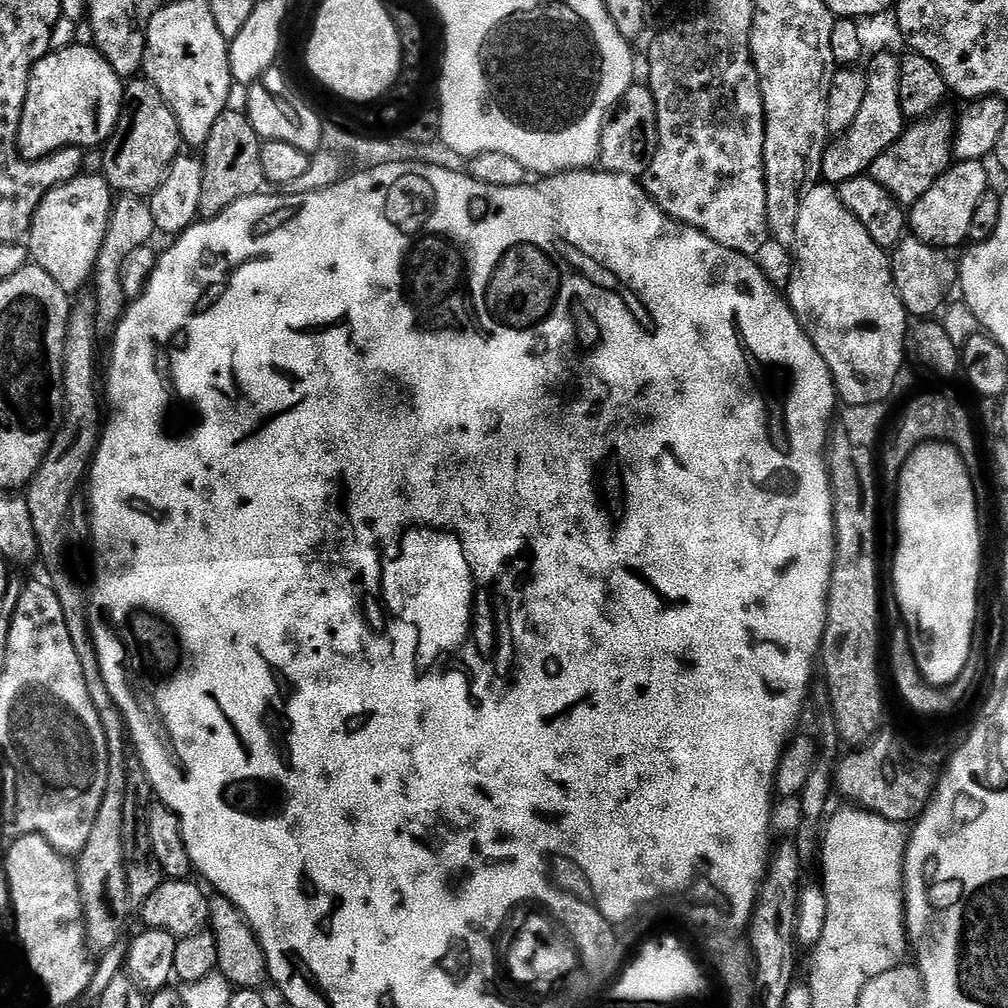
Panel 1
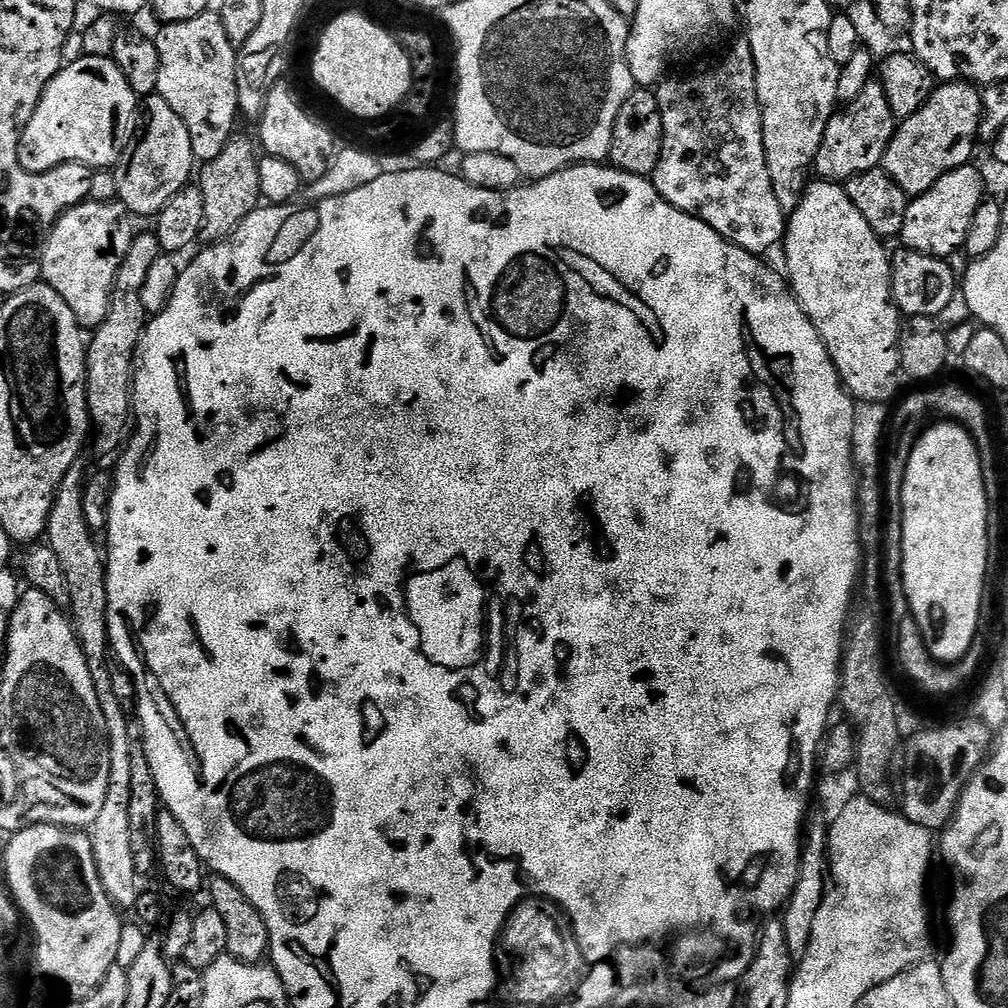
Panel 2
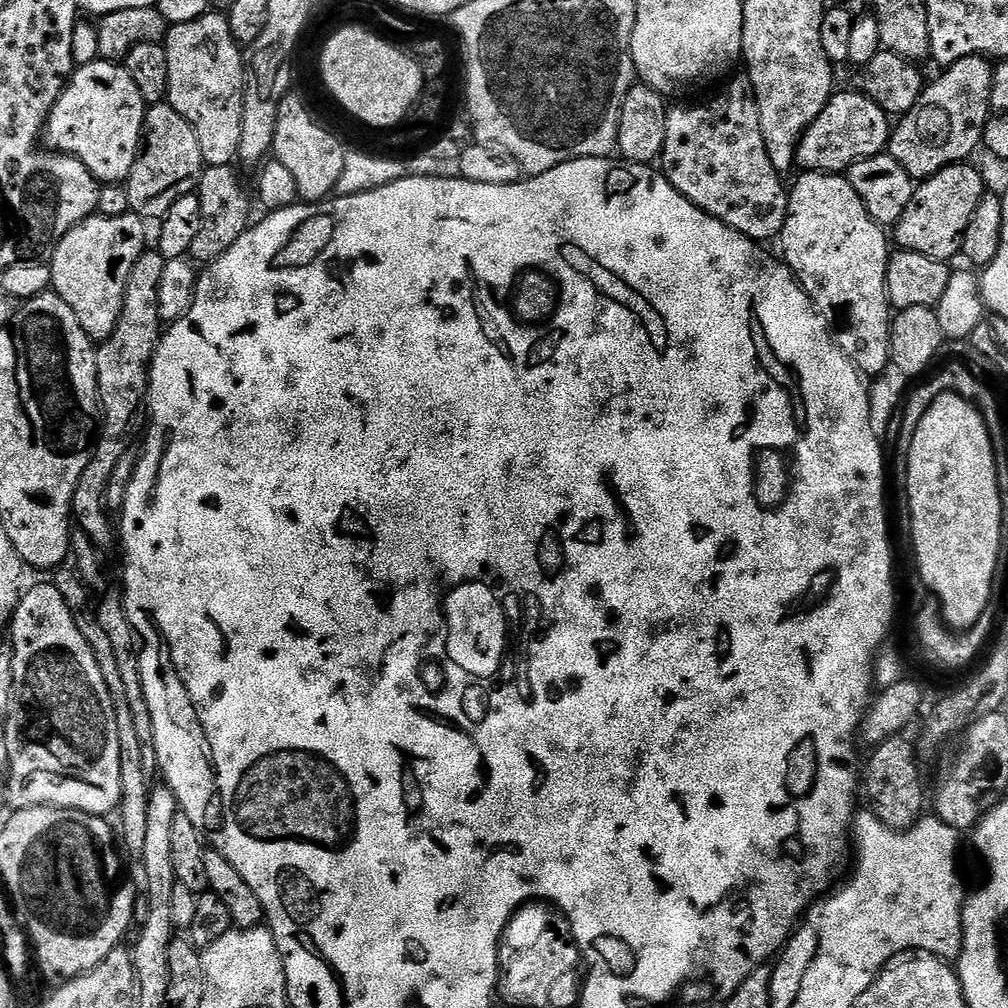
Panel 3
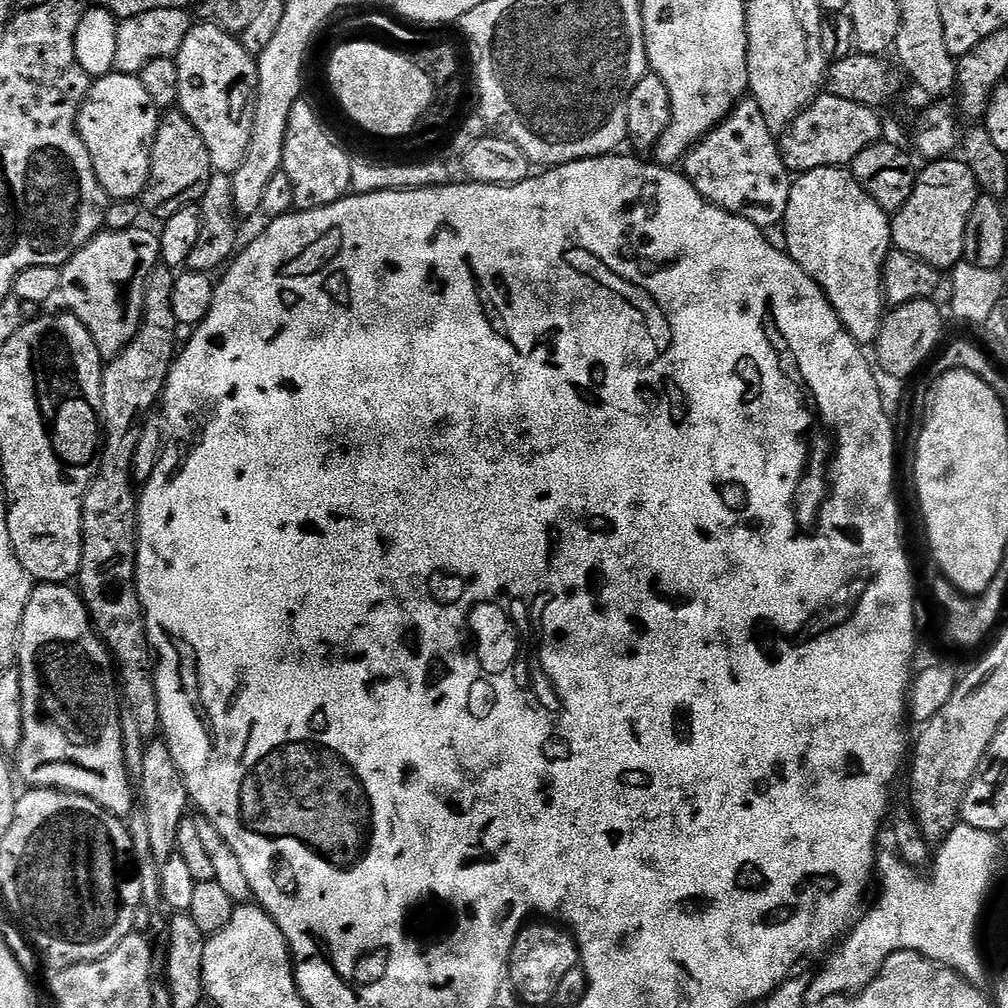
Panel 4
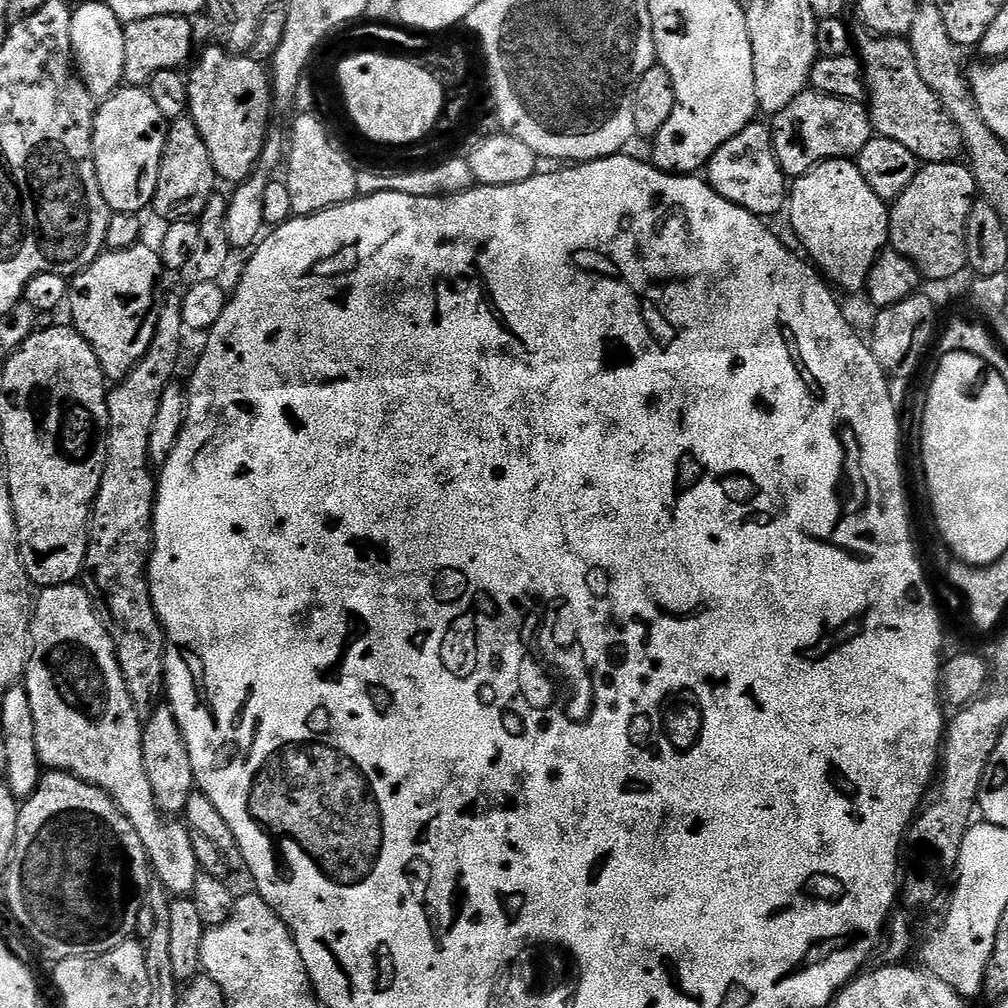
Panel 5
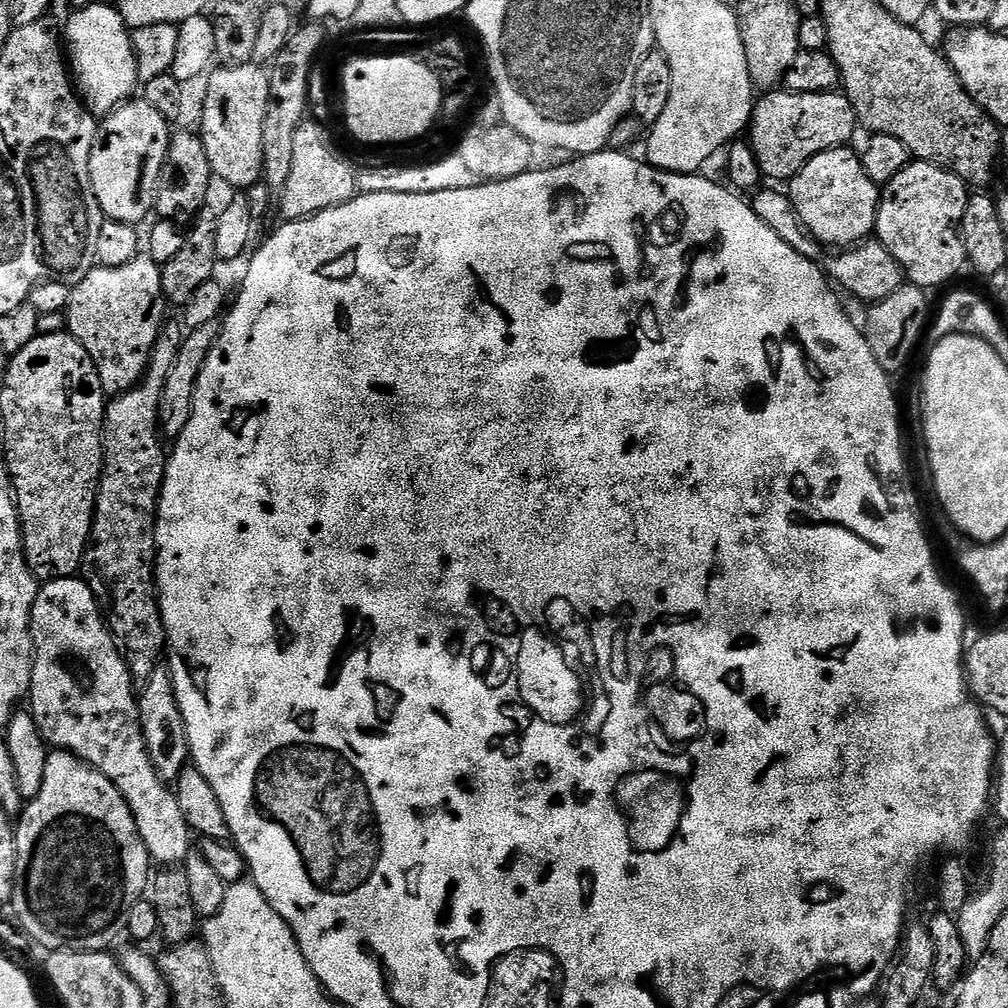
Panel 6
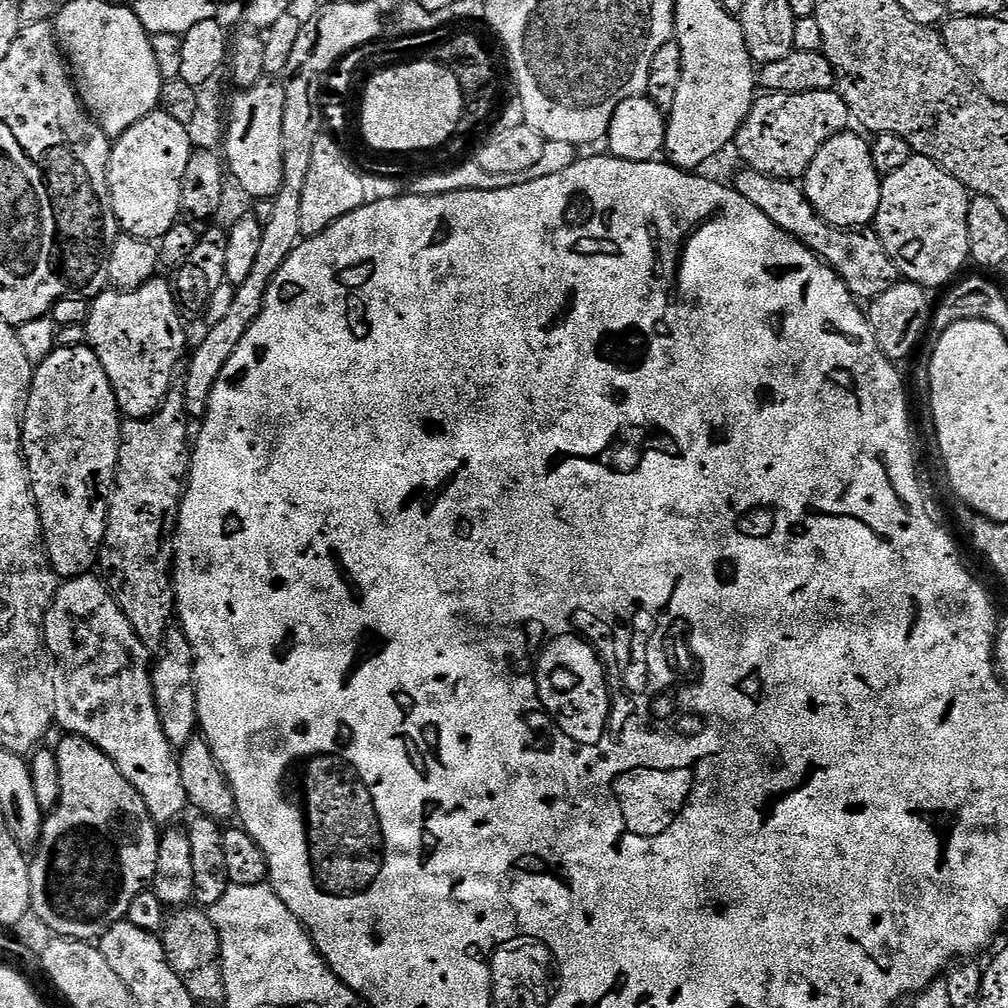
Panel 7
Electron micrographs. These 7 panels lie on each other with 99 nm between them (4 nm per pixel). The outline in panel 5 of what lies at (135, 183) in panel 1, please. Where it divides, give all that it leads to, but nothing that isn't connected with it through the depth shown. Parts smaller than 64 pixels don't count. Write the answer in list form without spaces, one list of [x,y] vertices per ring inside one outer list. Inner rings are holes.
[[[190,118],[171,121],[158,174],[158,190],[152,199],[151,211],[157,212],[164,222],[199,217],[206,210],[208,200],[217,191],[216,184],[218,185],[218,177],[214,162],[210,162],[210,150],[206,150],[206,144],[198,133],[198,126]]]

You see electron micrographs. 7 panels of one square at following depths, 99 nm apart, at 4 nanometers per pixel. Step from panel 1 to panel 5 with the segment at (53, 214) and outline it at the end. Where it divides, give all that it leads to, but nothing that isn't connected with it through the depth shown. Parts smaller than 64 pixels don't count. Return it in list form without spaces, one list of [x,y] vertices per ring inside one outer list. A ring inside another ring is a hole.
[[[137,242],[117,252],[105,251],[86,270],[71,277],[68,285],[66,308],[72,311],[71,323],[82,339],[89,344],[104,365],[105,373],[112,374],[117,368],[120,374],[127,374],[140,362],[141,356],[146,354],[152,337],[156,335],[156,323],[160,317],[161,305],[156,304],[156,283],[160,280],[160,272],[165,271],[160,260],[159,251],[145,242]]]

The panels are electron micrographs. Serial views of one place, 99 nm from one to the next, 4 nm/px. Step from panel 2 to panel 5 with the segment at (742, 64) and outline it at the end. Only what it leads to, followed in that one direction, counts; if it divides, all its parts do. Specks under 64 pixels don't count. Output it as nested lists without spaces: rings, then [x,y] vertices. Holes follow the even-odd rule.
[[[760,123],[747,124],[713,154],[706,165],[706,179],[722,198],[742,206],[755,216],[769,218],[785,211],[790,200],[790,180],[776,157],[771,127]]]

